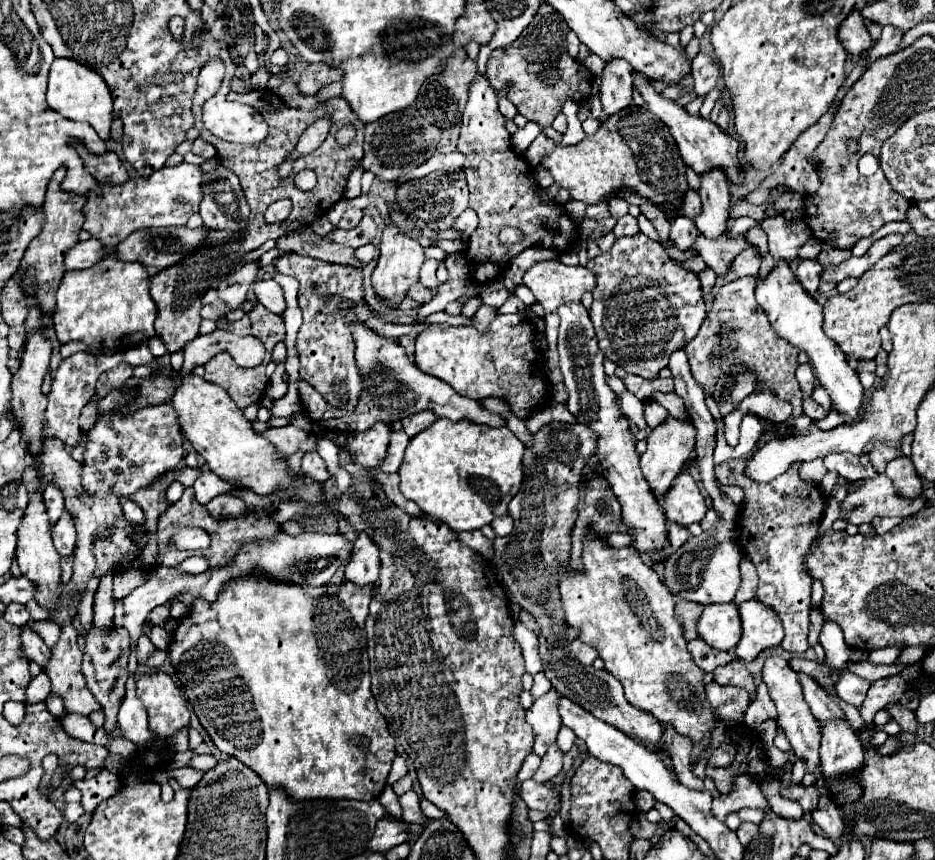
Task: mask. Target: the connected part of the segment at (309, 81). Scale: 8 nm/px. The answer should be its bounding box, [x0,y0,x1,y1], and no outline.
[299,63,343,95]

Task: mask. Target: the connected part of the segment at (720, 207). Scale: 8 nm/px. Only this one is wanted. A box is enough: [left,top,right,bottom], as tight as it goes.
[693,171,731,237]

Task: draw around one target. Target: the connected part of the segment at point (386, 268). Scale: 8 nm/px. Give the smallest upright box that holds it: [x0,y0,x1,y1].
[373,223,425,309]

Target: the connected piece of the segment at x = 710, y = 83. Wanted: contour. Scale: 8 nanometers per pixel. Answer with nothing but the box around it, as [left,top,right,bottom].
[685,53,719,115]

